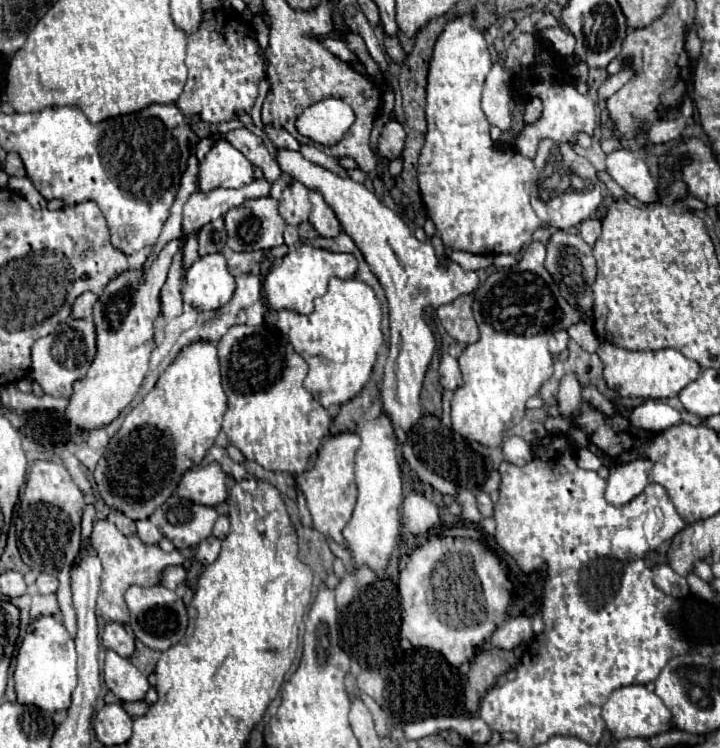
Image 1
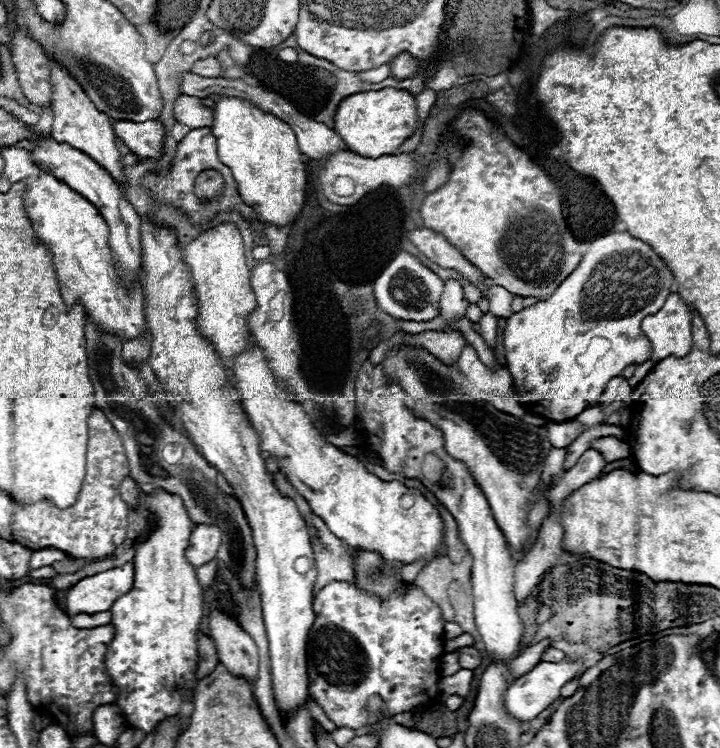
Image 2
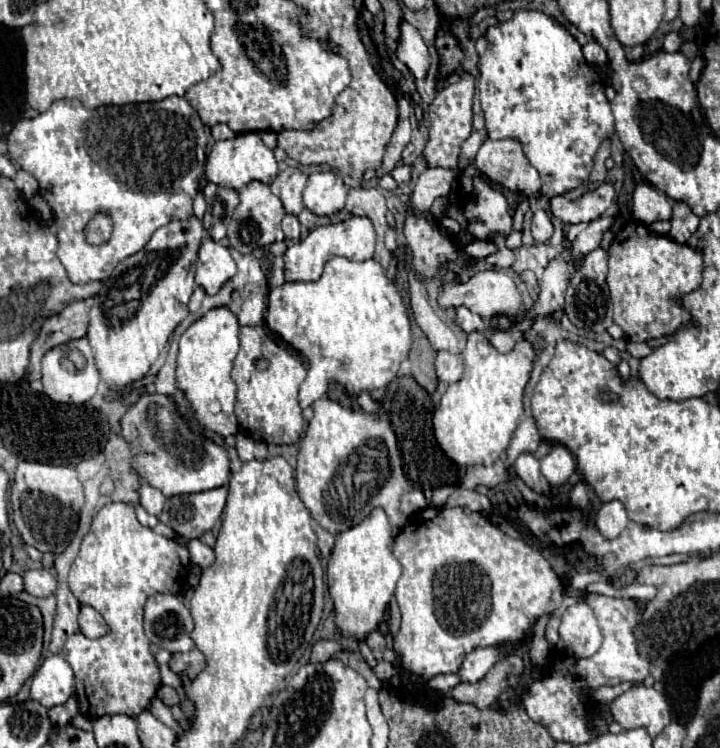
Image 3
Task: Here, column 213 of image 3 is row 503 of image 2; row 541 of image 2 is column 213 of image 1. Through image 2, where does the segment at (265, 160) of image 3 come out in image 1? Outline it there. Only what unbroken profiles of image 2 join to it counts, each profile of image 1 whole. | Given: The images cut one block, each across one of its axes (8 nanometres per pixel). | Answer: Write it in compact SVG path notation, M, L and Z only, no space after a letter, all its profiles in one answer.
M224 138L218 140L200 164L200 190L208 192L214 188L242 188L254 180L252 162L230 146Z

